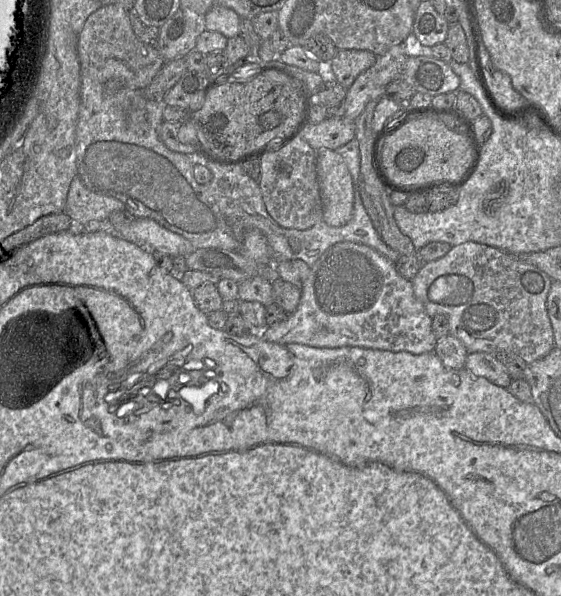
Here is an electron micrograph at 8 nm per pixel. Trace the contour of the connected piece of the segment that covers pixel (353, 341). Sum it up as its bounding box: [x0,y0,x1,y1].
[261,242,437,354]

